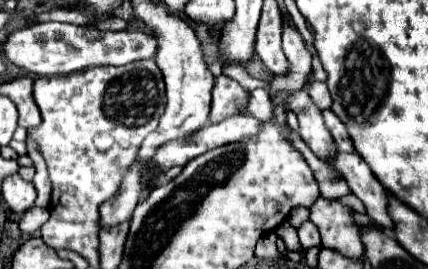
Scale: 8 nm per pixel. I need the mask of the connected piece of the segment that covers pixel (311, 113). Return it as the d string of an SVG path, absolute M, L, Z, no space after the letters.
M299 90L295 94L279 94L279 98L275 98L275 104L285 104L287 110L293 110L297 114L299 136L307 142L307 146L311 150L315 150L319 160L323 160L327 164L331 160L335 160L335 154L339 150L333 144L333 138L323 124L321 110L313 104L307 90Z

